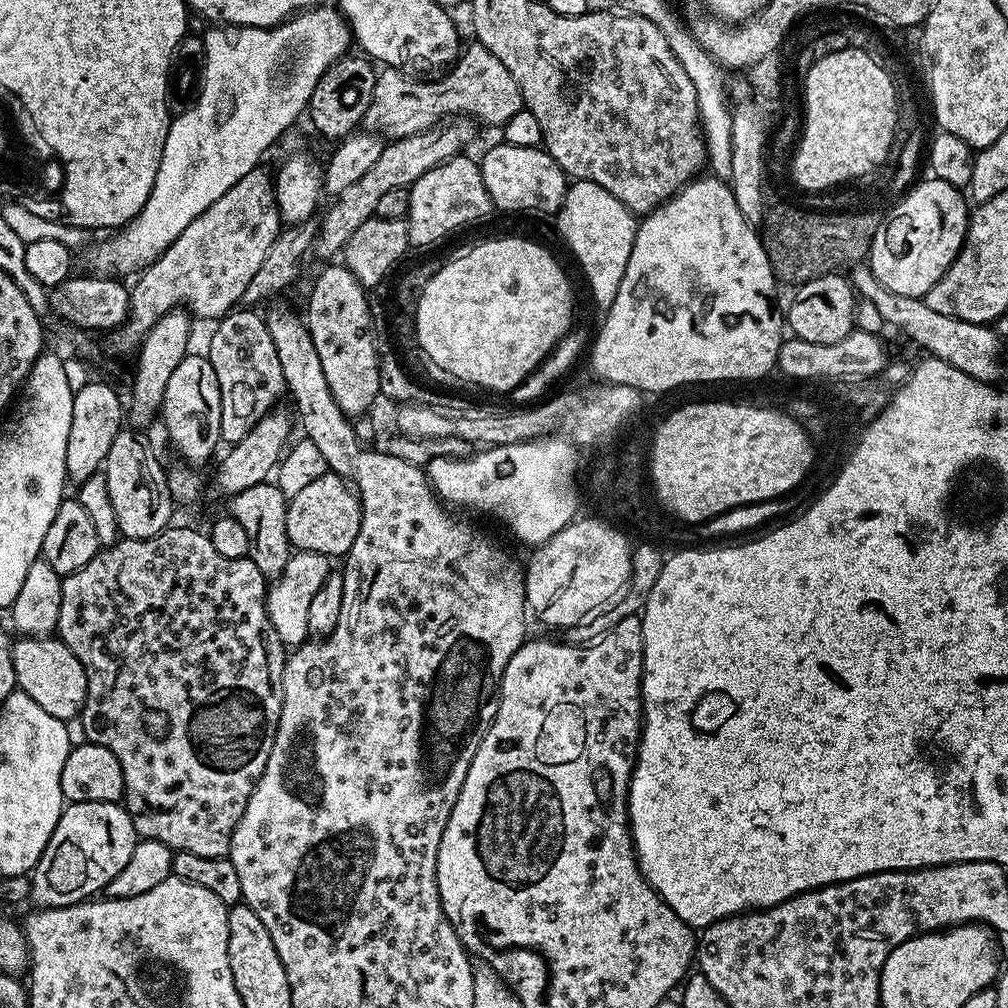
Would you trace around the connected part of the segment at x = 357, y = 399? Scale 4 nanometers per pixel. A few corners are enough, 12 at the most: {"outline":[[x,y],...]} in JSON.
{"outline":[[343,262],[308,292],[308,333],[350,418],[380,396],[369,293]]}

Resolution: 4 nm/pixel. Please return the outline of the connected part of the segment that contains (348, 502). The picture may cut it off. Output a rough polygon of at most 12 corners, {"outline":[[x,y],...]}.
{"outline":[[325,471],[286,510],[293,549],[347,557],[360,497]]}

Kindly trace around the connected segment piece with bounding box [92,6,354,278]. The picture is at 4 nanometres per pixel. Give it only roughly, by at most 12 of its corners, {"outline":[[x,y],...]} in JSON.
{"outline":[[335,6],[212,26],[146,206],[92,248],[139,273],[305,115]]}

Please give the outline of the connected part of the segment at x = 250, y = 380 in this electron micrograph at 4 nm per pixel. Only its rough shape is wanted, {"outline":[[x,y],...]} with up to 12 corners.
{"outline":[[233,310],[206,355],[220,438],[237,444],[285,395],[259,311]]}

